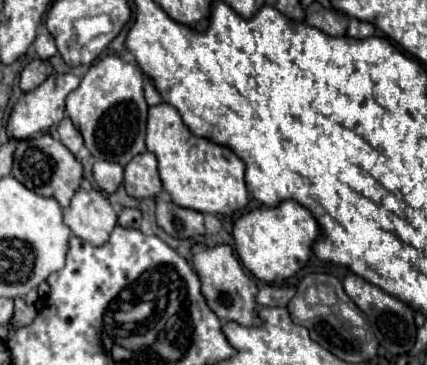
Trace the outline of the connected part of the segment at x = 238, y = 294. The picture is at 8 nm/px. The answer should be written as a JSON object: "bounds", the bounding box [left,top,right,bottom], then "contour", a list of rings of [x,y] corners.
{"bounds":[190,244,262,326],"contour":[[[194,244],[190,248],[192,252],[192,266],[200,278],[200,290],[202,296],[208,304],[208,308],[220,318],[220,322],[224,320],[234,320],[242,326],[256,326],[262,320],[258,318],[258,304],[256,304],[256,284],[252,278],[248,278],[238,262],[238,258],[232,252],[232,246],[228,244],[218,244],[218,246],[204,246],[204,244]]]}

